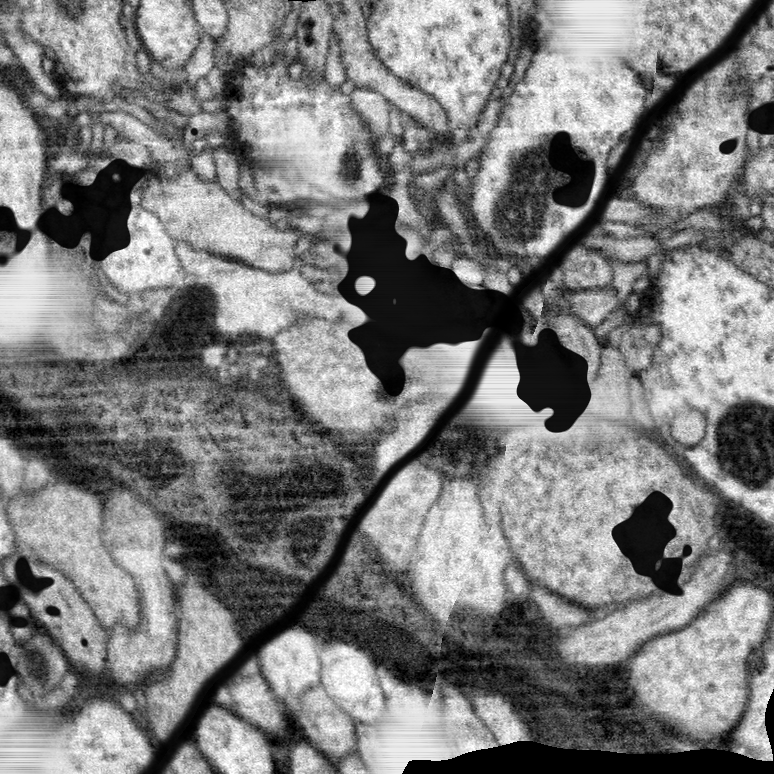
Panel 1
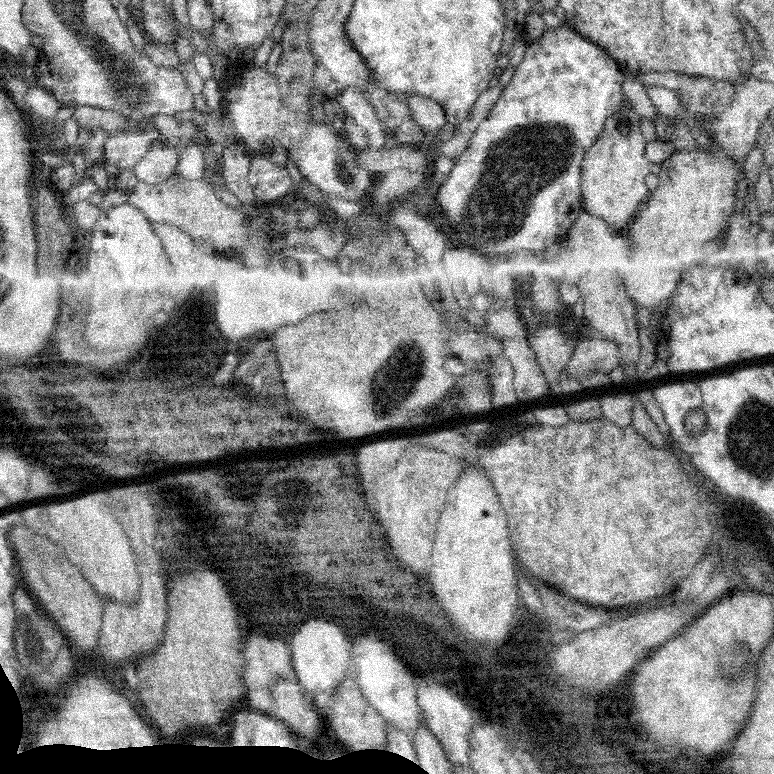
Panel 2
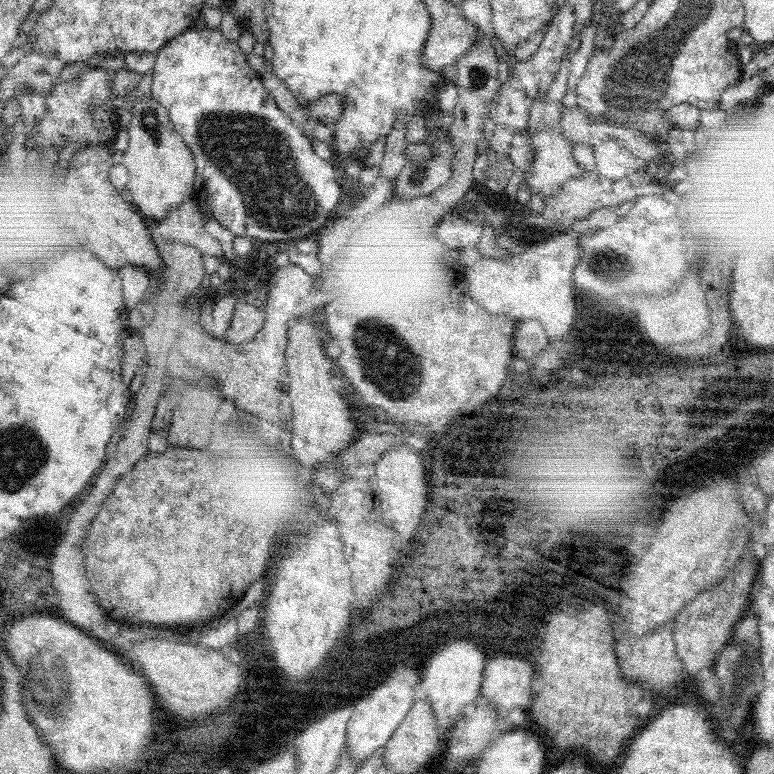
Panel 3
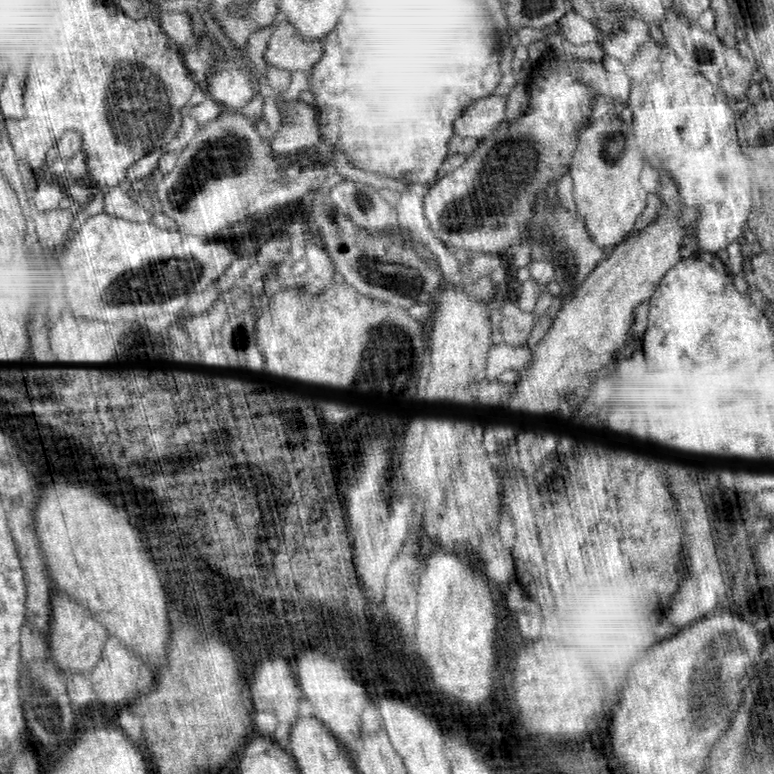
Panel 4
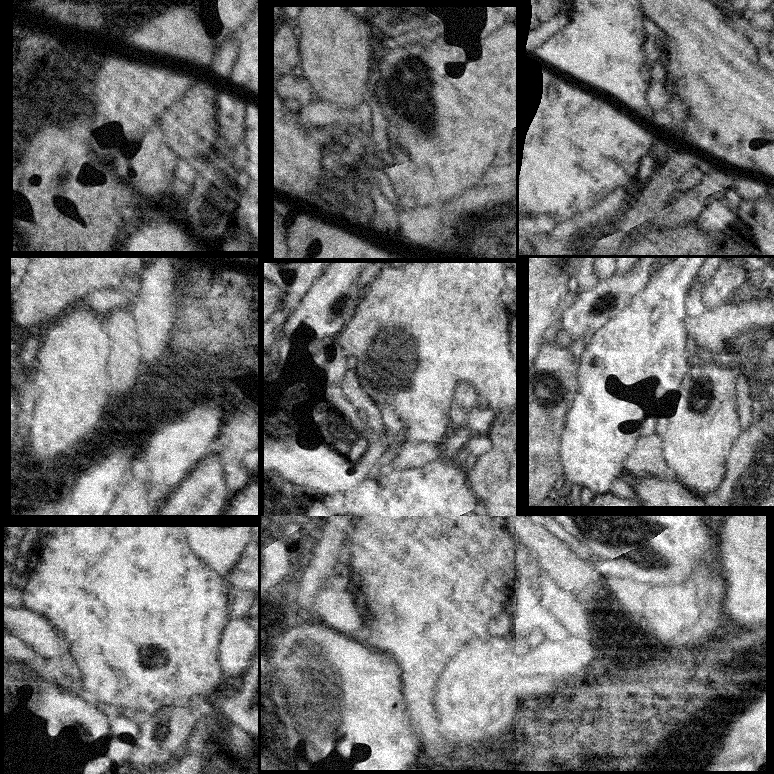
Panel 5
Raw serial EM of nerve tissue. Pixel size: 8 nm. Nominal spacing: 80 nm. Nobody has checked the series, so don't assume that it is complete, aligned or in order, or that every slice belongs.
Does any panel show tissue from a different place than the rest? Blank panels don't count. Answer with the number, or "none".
none

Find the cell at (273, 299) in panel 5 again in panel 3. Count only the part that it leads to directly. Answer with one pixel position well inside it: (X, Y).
(453, 35)

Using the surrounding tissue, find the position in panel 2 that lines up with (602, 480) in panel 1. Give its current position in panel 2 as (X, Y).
(612, 480)

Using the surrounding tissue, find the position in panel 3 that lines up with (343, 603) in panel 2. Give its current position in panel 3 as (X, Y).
(435, 618)

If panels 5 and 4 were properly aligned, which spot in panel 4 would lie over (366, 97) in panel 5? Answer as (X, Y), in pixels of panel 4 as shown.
(426, 368)

